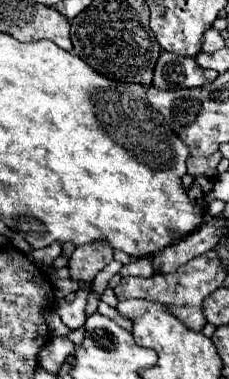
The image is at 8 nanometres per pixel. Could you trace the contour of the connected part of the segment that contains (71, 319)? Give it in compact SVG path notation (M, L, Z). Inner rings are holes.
M77 290L77 298L71 304L67 304L67 302L57 304L57 314L61 316L63 324L69 330L83 328L83 324L85 324L85 302L87 302L87 290Z

